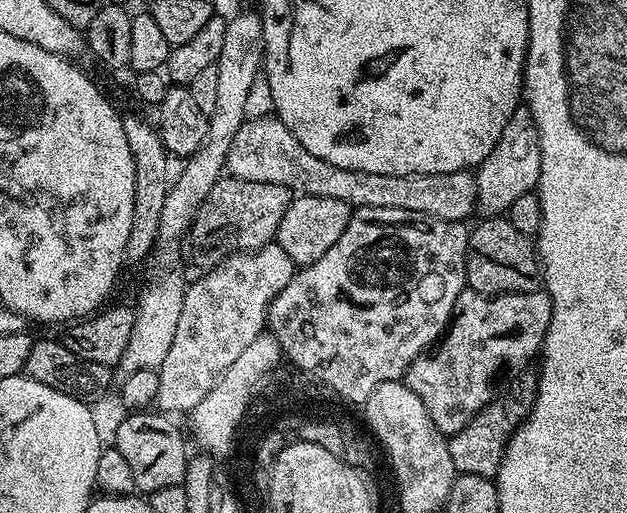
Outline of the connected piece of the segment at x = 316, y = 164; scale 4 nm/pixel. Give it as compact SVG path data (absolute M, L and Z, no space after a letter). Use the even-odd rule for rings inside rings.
M277 117L247 119L240 125L240 131L232 137L232 149L228 149L226 154L225 170L236 179L284 185L298 195L332 197L349 203L354 209L404 209L442 219L445 223L469 220L469 215L475 214L478 205L476 181L469 170L431 175L389 175L340 169L308 153L308 149L296 141L294 134Z

